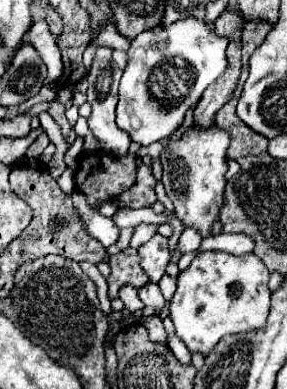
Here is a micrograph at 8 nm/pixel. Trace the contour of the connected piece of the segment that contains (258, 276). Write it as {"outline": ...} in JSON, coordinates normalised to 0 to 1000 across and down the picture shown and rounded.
{"outline":[[[700,648],[645,699],[624,699],[617,751],[596,766],[596,817],[617,864],[666,905],[721,915],[784,859],[840,859],[916,843],[937,812],[937,694],[889,653],[812,658],[798,648]]]}

